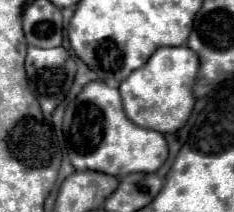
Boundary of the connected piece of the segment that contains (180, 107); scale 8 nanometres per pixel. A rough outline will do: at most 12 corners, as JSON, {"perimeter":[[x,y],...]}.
{"perimeter":[[157,48],[119,90],[129,120],[177,132],[199,56]]}

